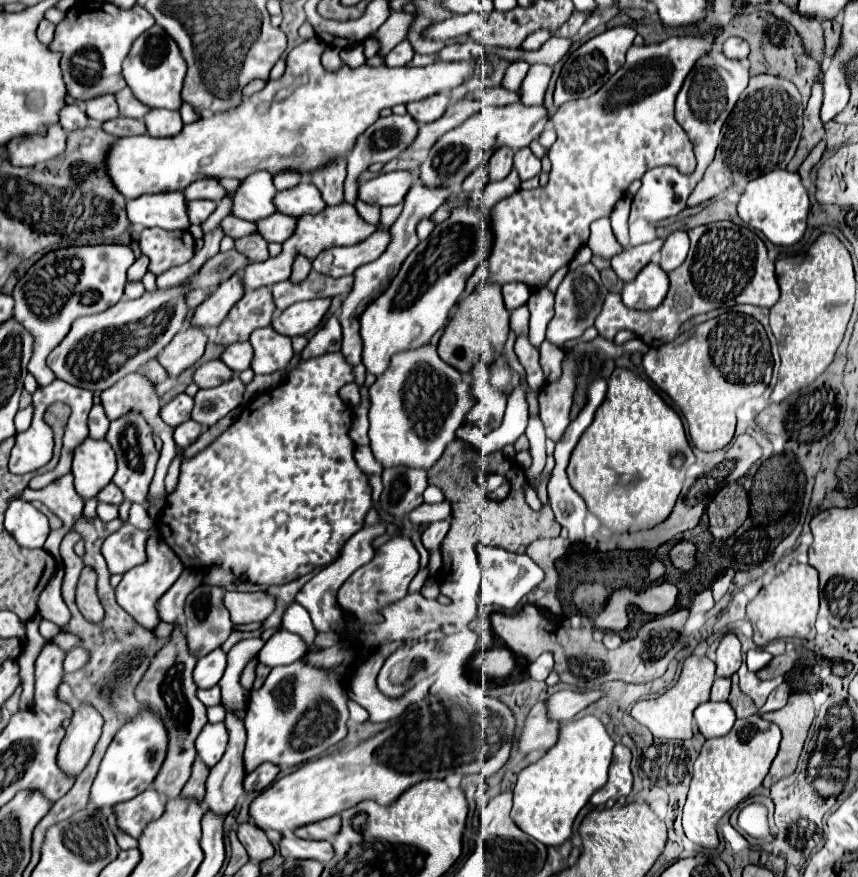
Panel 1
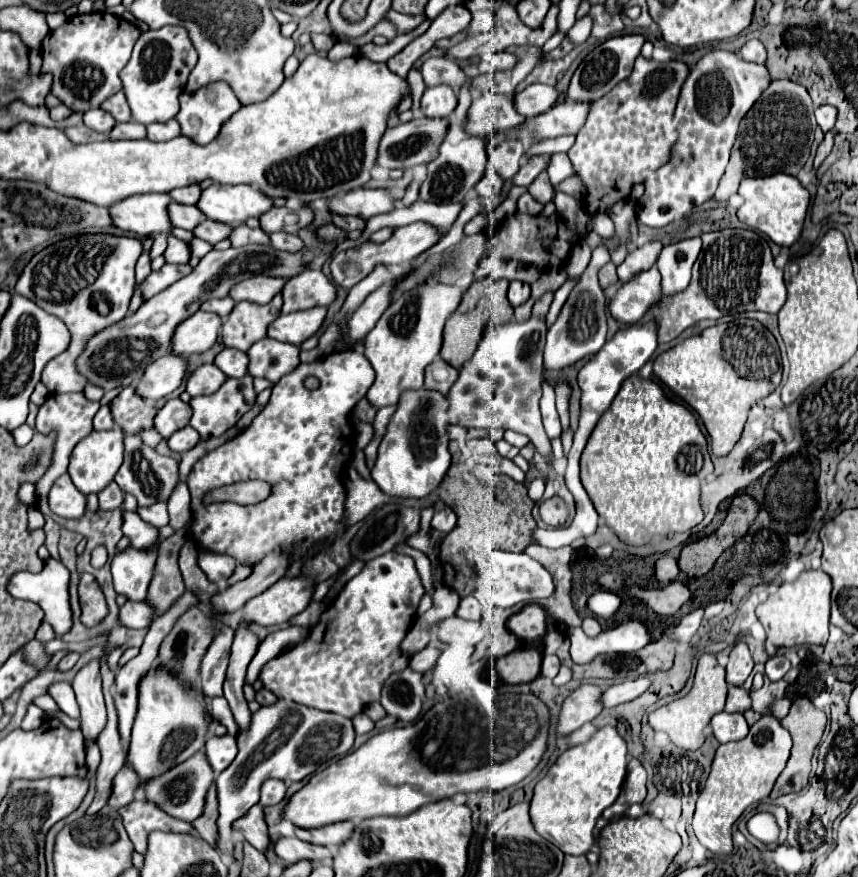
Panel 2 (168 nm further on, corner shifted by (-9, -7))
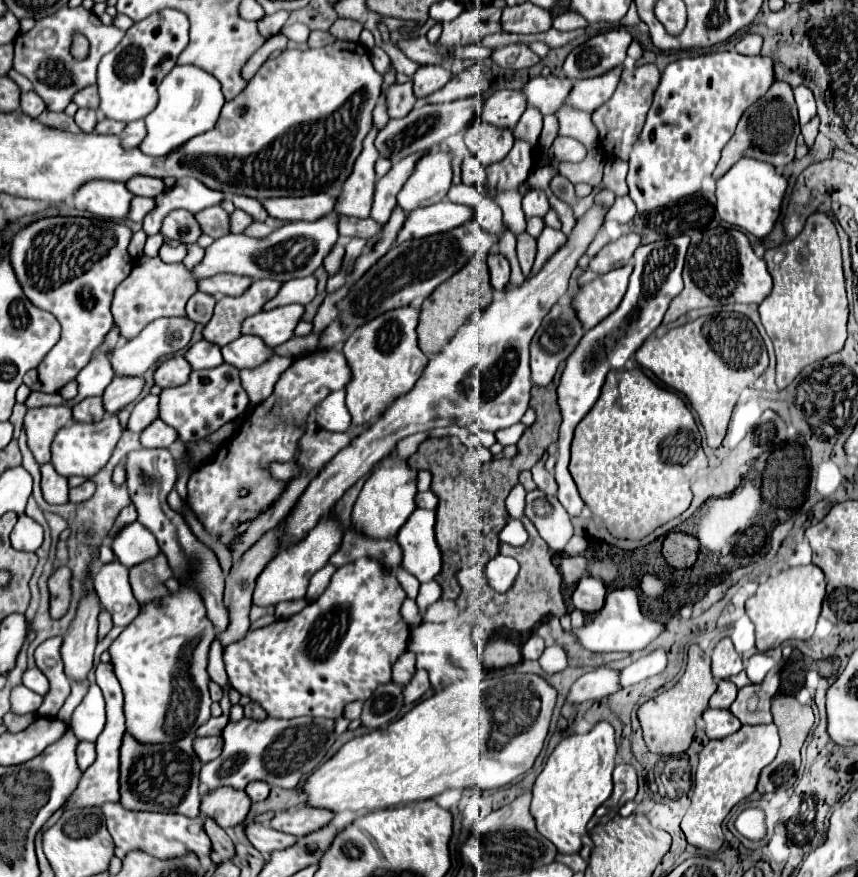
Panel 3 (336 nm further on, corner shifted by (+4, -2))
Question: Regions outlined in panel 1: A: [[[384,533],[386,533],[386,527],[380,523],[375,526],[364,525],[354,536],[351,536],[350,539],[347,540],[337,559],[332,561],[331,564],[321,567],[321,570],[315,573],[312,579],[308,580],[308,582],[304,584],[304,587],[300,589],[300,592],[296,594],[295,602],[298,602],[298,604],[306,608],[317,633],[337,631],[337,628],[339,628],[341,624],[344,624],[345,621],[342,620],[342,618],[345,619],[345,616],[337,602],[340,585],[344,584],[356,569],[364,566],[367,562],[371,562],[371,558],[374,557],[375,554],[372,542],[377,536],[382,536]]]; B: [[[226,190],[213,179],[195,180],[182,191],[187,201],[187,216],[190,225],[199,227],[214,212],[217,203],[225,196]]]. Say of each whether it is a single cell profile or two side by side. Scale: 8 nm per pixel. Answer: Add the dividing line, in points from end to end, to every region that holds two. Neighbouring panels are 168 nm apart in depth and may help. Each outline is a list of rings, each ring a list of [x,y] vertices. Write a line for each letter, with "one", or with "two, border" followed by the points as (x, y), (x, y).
A: one
B: two, border (187, 201), (204, 198), (211, 199), (216, 203)

